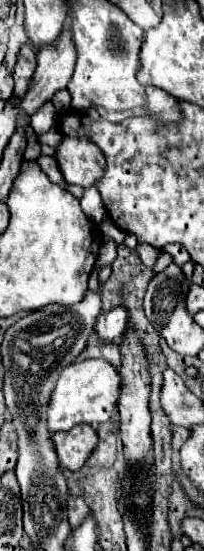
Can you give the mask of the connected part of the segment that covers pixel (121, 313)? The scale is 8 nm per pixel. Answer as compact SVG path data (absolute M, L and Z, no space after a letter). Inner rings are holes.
M118 304L114 306L112 310L100 314L98 322L96 322L96 332L98 332L98 338L102 342L114 342L116 338L120 338L124 332L126 332L126 326L128 326L128 308Z

